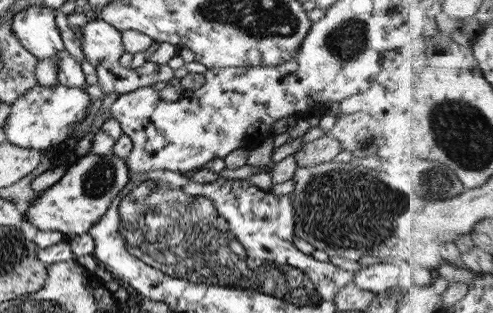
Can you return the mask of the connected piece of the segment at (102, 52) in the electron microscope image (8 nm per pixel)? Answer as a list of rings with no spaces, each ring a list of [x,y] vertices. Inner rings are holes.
[[[98,18],[89,20],[85,26],[78,28],[76,34],[79,35],[80,48],[87,61],[94,67],[97,77],[97,85],[102,90],[102,98],[107,94],[124,95],[134,91],[136,88],[150,87],[156,82],[167,83],[174,77],[173,70],[164,64],[154,64],[145,61],[141,66],[134,70],[118,65],[118,58],[123,53],[121,45],[121,32],[110,24],[106,24]]]

